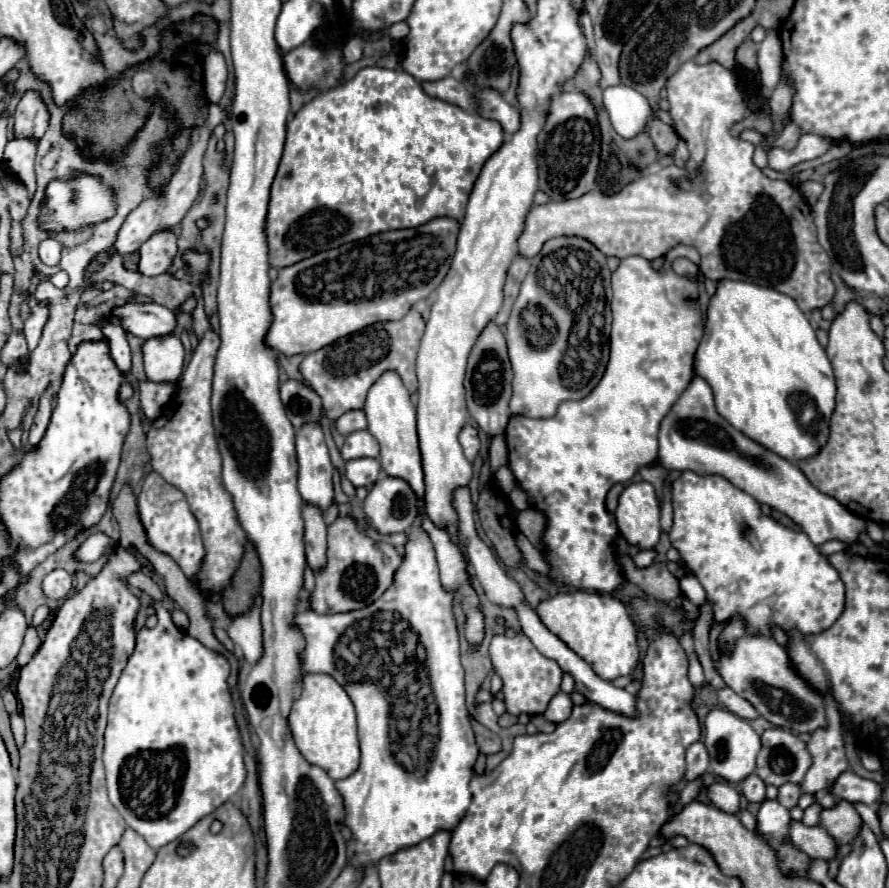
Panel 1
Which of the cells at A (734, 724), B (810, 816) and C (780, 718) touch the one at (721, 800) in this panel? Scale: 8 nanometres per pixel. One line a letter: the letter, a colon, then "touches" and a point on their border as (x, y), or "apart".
A: touches (727, 781)
B: apart
C: apart

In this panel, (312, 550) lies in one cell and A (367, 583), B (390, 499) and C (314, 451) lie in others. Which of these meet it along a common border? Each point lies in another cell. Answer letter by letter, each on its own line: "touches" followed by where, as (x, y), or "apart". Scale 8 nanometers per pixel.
A: touches (326, 551)
B: apart
C: touches (315, 506)

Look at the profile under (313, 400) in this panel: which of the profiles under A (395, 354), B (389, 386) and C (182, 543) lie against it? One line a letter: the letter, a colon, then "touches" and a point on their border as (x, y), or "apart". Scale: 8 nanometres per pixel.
A: touches (315, 392)
B: apart
C: apart

